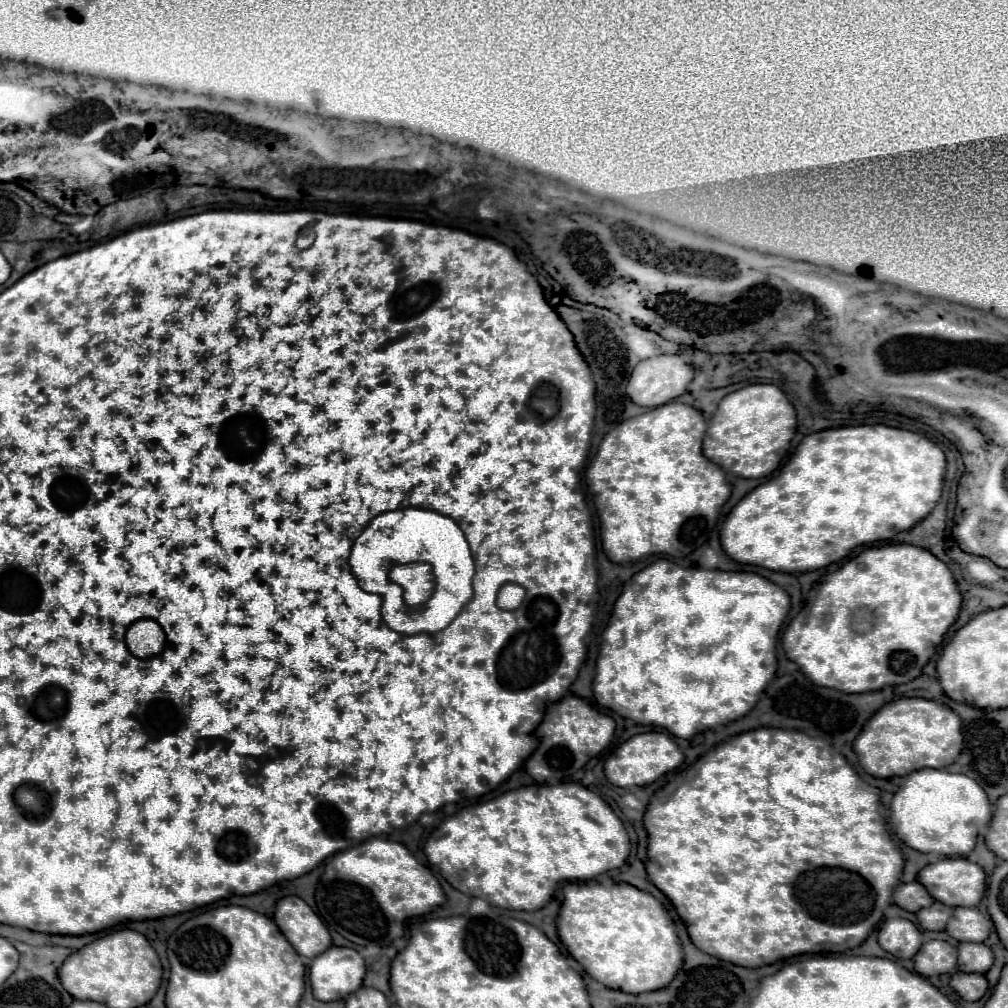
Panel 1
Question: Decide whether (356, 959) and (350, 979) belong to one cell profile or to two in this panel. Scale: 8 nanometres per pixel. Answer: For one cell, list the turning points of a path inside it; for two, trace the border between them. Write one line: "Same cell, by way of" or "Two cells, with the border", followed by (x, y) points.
Same cell, by way of (354, 970)

